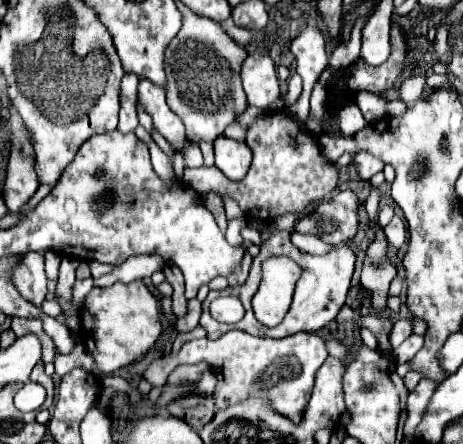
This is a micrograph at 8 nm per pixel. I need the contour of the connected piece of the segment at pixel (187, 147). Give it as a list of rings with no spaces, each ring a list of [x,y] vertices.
[[[184,142],[184,146],[182,146],[182,156],[184,156],[184,162],[186,162],[188,168],[198,168],[198,166],[202,166],[202,152],[200,152],[198,144]]]

